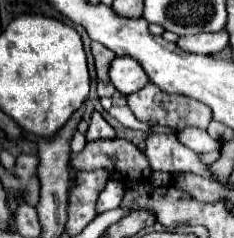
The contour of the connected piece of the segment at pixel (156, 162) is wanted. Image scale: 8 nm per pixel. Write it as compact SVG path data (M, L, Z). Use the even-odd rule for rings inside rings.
M151 132L145 138L145 156L153 172L193 172L203 178L211 178L211 172L199 160L199 154L183 146L175 134Z

